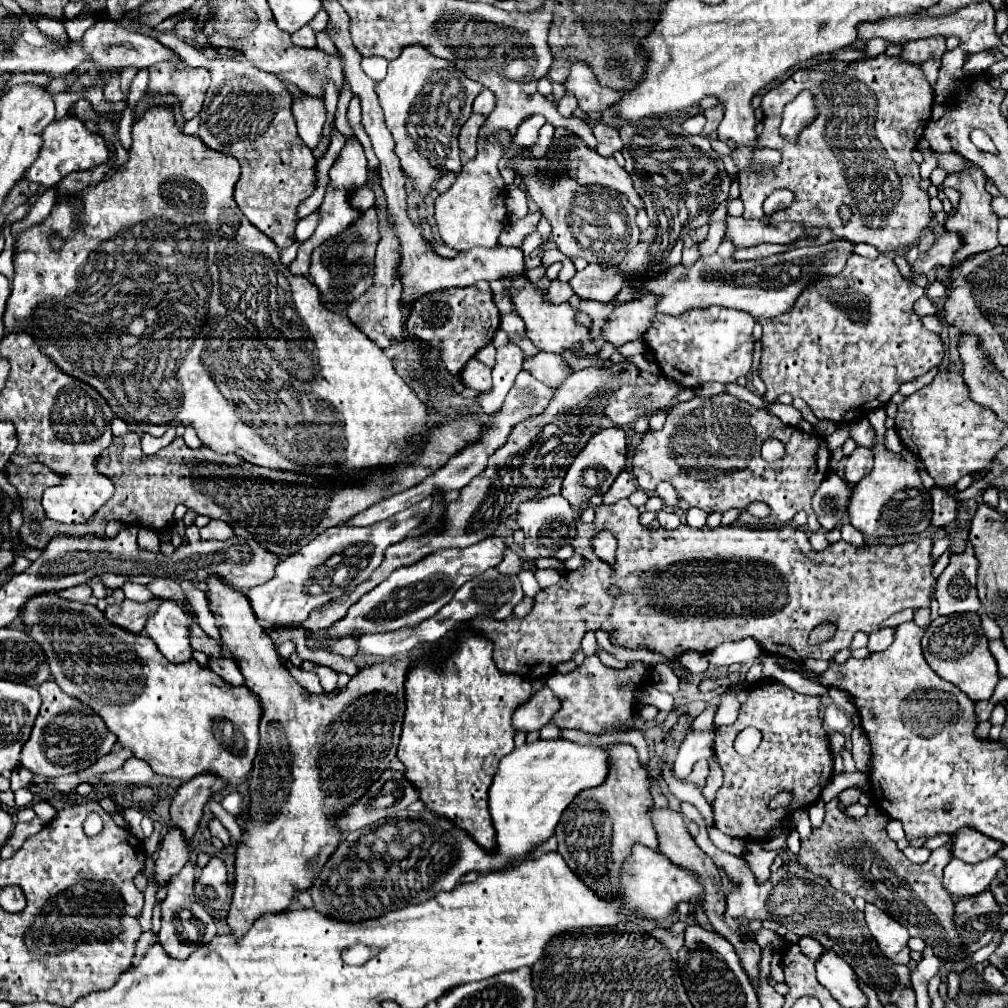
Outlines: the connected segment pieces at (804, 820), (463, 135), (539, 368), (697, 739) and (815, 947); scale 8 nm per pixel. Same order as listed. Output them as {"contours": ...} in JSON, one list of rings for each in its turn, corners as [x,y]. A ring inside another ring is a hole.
{"contours":[[[[794,811],[792,817],[794,817],[794,821],[796,821],[796,831],[800,833],[800,839],[802,839],[802,841],[808,839],[808,837],[810,837],[810,831],[812,831],[808,813],[806,813],[806,811]]],[[[470,115],[470,119],[464,123],[460,135],[458,135],[458,141],[460,141],[460,157],[462,157],[462,163],[466,163],[466,157],[474,157],[476,155],[476,139],[478,139],[478,129],[482,125],[482,117],[480,115]]],[[[540,351],[536,357],[530,357],[524,361],[524,369],[530,371],[538,381],[544,385],[556,389],[566,377],[570,377],[574,371],[572,367],[566,367],[566,363],[556,353],[544,353]]],[[[688,731],[684,743],[678,749],[678,757],[674,761],[674,777],[678,781],[684,781],[690,773],[696,761],[702,757],[712,757],[712,747],[714,747],[714,733],[696,733]]],[[[802,937],[798,941],[798,945],[800,945],[802,953],[808,955],[808,957],[812,957],[812,959],[818,959],[818,955],[822,953],[822,945],[816,939],[812,939],[812,937]]]]}

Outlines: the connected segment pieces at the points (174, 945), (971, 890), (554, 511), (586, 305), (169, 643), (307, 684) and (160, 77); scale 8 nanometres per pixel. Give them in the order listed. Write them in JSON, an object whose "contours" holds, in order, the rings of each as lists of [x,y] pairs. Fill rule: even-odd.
{"contours":[[[[190,859],[184,865],[184,869],[170,879],[168,895],[162,903],[162,929],[160,929],[158,941],[162,943],[166,953],[176,959],[186,959],[192,951],[196,951],[196,943],[188,943],[186,935],[192,935],[192,937],[204,935],[204,943],[208,943],[216,935],[214,919],[204,911],[204,907],[194,897],[194,881],[196,881],[196,865],[194,865],[194,859]]],[[[992,857],[980,863],[964,863],[962,859],[952,859],[944,867],[944,887],[950,891],[954,899],[968,897],[984,891],[994,875],[1004,867],[1004,859]]],[[[552,495],[542,501],[526,501],[518,507],[518,525],[526,535],[524,555],[528,563],[534,563],[538,557],[554,557],[562,545],[570,545],[576,535],[576,523],[568,501],[562,495]]],[[[572,295],[570,305],[574,309],[578,309],[580,313],[590,317],[590,321],[592,321],[590,335],[592,337],[602,337],[602,329],[604,329],[606,321],[608,321],[608,315],[612,315],[614,309],[624,305],[624,303],[592,303],[590,299],[580,299],[578,295]]],[[[166,599],[160,603],[156,615],[152,615],[144,627],[144,633],[154,639],[160,653],[172,663],[186,663],[192,659],[192,645],[190,645],[190,623],[194,623],[194,613],[188,611],[188,603],[178,603],[174,599]]],[[[281,659],[282,665],[289,669],[295,680],[310,694],[318,695],[324,692],[320,684],[320,679],[315,673],[305,671],[301,667],[295,667],[289,659]]],[[[179,56],[174,61],[163,61],[149,67],[146,93],[174,94],[180,97],[184,119],[192,119],[202,109],[204,95],[210,87],[208,69],[194,69]]]]}

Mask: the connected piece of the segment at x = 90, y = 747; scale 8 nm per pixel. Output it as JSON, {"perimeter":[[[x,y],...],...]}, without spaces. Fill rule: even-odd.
{"perimeter":[[[56,681],[42,683],[38,687],[42,695],[40,715],[32,727],[32,735],[20,753],[20,767],[44,775],[44,777],[60,777],[68,775],[76,769],[88,767],[96,763],[102,755],[108,755],[116,737],[106,729],[104,721],[82,701],[66,695]]]}

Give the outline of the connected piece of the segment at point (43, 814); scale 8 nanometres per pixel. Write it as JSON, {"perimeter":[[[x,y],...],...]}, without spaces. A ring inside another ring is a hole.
{"perimeter":[[[38,801],[38,803],[34,803],[32,809],[44,823],[52,823],[52,819],[56,819],[56,815],[58,815],[58,809],[54,805],[50,805],[48,801]]]}

